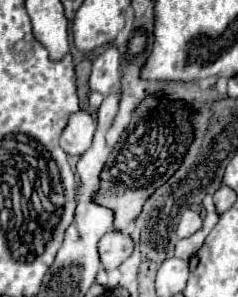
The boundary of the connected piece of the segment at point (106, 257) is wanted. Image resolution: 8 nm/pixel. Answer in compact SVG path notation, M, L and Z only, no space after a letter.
M111 230L99 240L97 250L99 250L99 258L101 258L103 268L109 272L109 270L115 270L117 266L121 266L121 262L131 256L133 240L121 232Z

